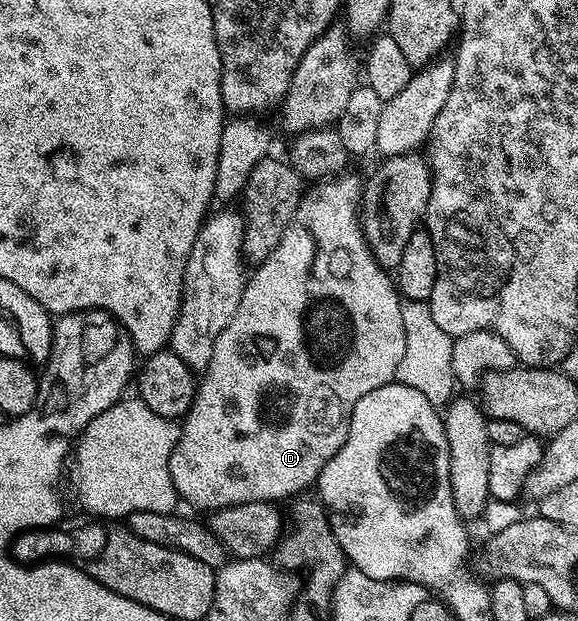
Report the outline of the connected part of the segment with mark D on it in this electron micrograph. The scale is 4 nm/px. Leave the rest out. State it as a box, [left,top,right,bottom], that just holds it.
[170,173,406,513]

